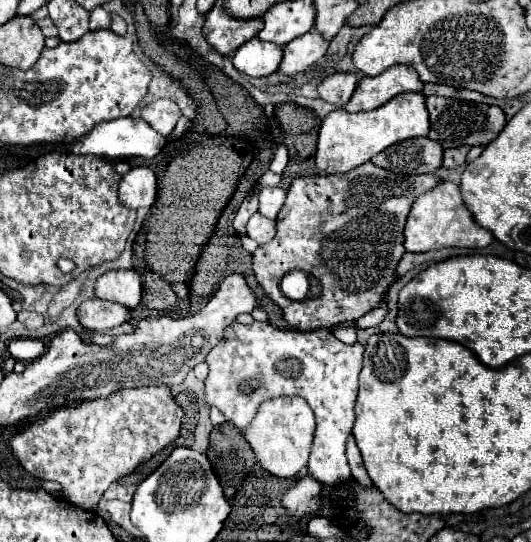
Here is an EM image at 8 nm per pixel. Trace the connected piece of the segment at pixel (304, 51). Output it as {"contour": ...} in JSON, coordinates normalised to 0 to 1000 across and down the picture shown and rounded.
{"contour":[[[584,54],[576,65],[535,83],[535,109],[524,131],[539,138],[557,138],[565,131],[576,131],[588,116],[595,116],[618,94],[618,83],[621,76],[614,76],[599,61],[599,54]]]}

